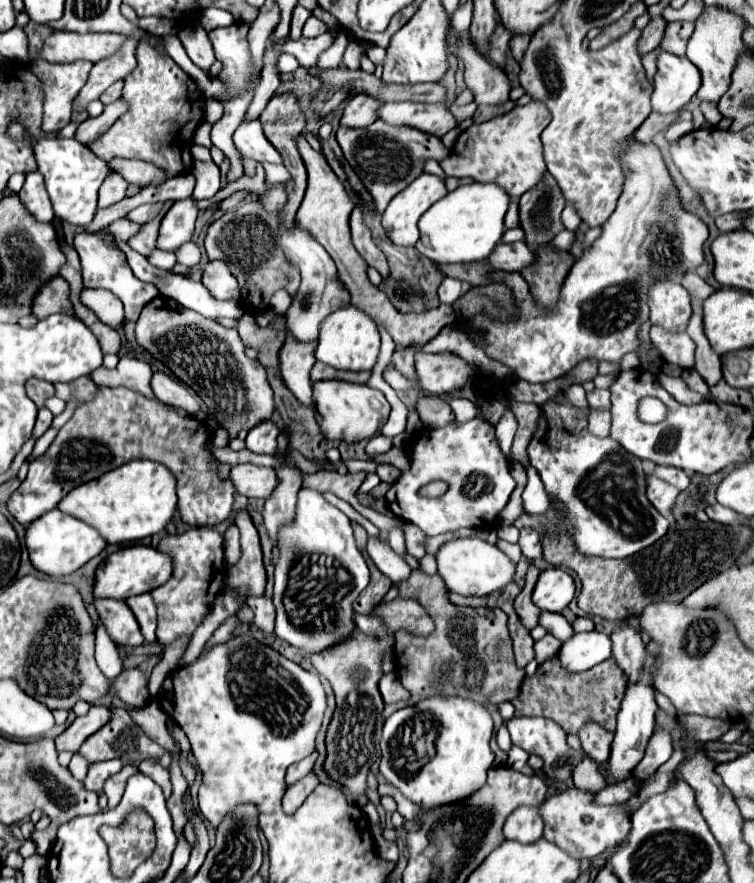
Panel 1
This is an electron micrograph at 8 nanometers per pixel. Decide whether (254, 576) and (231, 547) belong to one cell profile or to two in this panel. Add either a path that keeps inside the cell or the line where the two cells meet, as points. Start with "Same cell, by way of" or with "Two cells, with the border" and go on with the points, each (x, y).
Two cells, with the border (225, 567), (234, 566), (235, 564), (237, 564), (237, 562), (240, 562), (242, 556), (242, 550), (240, 545), (240, 530), (233, 520)

